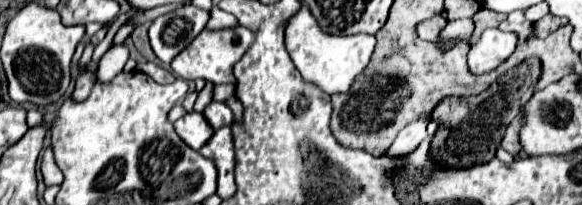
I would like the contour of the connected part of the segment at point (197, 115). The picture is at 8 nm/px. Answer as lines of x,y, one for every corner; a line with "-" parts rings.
187,112
183,118
175,120
173,126
181,140
189,144
193,150
199,150
213,136
213,128
207,124
201,112

